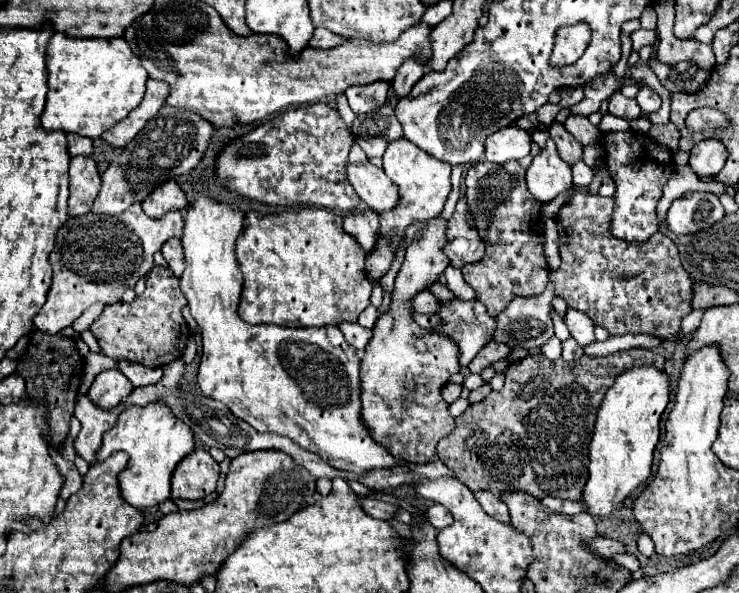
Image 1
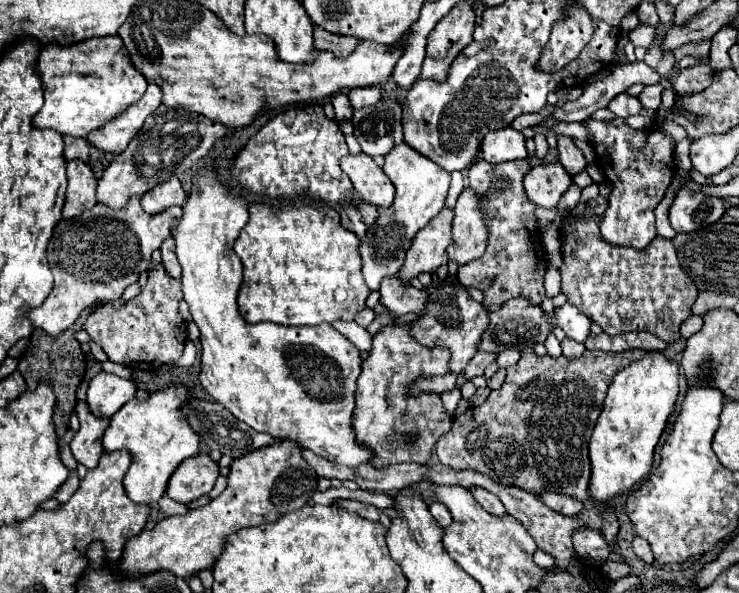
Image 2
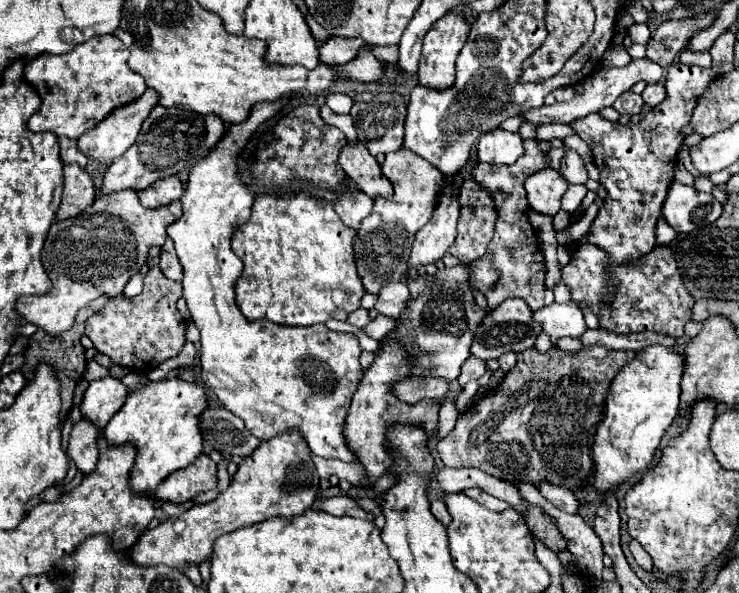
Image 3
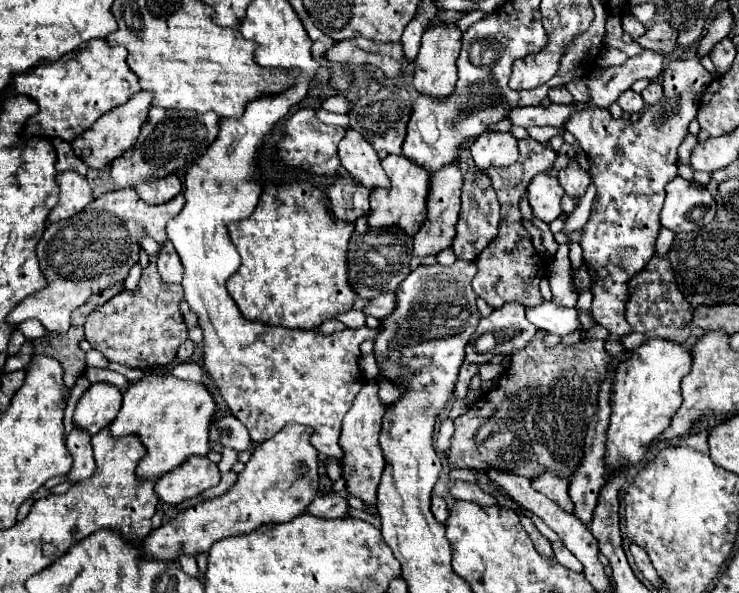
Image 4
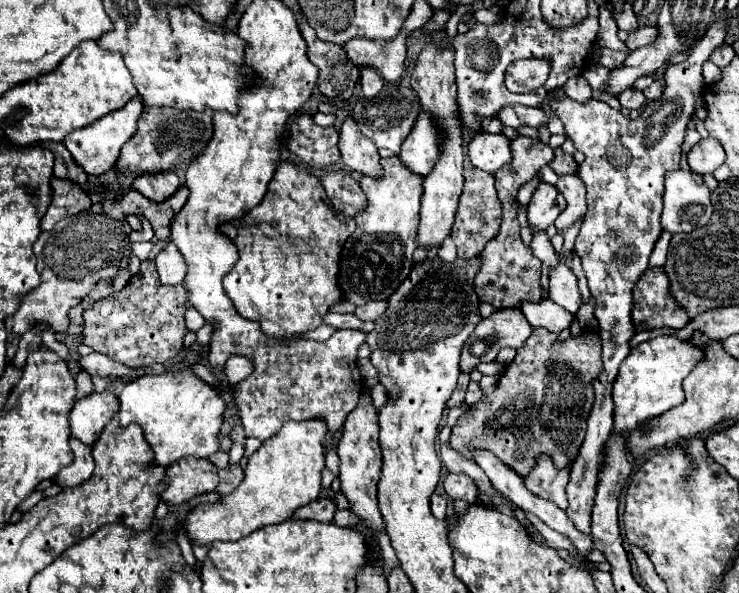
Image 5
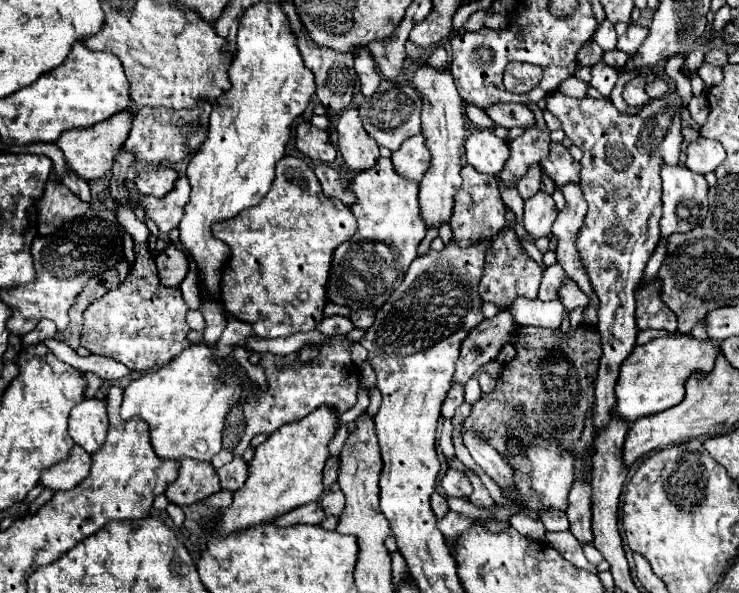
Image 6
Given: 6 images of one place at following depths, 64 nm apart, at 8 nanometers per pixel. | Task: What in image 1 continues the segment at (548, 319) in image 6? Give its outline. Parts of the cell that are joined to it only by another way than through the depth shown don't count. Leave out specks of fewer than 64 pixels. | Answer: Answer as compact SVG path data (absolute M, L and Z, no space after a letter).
M568 308L564 322L566 322L566 326L568 326L572 338L574 338L580 346L588 346L588 344L596 342L594 322L588 320L588 316L586 316L584 312L576 312L576 310Z

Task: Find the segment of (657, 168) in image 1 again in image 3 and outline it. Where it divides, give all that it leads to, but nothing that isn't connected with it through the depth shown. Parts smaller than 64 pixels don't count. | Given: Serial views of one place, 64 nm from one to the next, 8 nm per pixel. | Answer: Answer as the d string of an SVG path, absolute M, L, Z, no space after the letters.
M680 62L672 64L664 80L668 98L652 108L640 124L608 122L600 114L584 116L584 120L576 120L576 124L572 124L576 134L592 148L594 164L600 170L600 184L608 190L604 206L590 228L590 236L596 246L610 252L612 260L620 260L620 264L624 264L624 260L636 260L636 256L644 256L644 252L654 248L656 220L666 200L668 186L674 180L676 152L680 148L680 140L684 140L680 128L688 124L696 96L704 94L714 76L712 68L684 66Z

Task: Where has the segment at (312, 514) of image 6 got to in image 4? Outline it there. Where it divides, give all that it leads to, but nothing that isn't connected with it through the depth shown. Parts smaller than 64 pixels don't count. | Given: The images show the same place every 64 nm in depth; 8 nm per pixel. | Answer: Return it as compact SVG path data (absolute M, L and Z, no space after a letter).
M330 492L330 494L318 494L316 500L308 506L308 512L322 518L344 518L350 512L350 506L346 498L338 496L336 492Z

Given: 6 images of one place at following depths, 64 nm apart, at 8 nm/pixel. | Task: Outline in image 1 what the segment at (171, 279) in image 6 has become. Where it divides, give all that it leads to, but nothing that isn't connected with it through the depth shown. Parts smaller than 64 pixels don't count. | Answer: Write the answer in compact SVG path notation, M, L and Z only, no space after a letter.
M178 238L168 240L168 242L164 244L164 248L162 248L162 254L164 254L164 258L166 258L166 262L168 262L170 270L180 278L180 276L182 276L182 272L184 272L184 268L186 268L184 248L182 248L180 240L178 240Z

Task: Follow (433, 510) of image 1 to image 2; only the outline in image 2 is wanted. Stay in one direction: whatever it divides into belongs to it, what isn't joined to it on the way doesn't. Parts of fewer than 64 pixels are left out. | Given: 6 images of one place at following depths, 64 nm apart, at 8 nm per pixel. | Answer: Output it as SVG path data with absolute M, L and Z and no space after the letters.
M434 502L434 504L430 506L430 514L434 516L434 520L438 522L440 528L448 528L448 524L452 522L452 514L450 514L448 508L446 508L444 504L440 504L440 502Z

